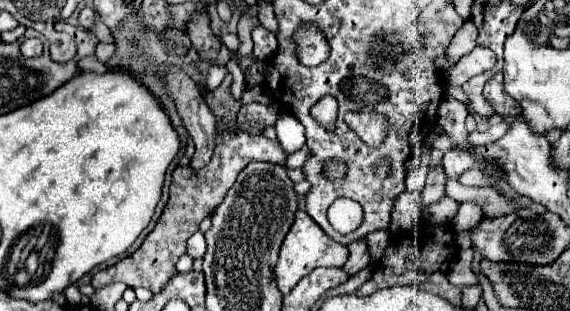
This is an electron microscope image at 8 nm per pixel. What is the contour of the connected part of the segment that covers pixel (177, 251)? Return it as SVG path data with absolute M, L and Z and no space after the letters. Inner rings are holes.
M230 77L224 79L224 83L210 95L206 95L206 101L216 115L216 119L224 121L224 135L216 135L218 145L214 149L212 161L200 169L192 171L190 167L176 167L172 173L172 185L170 185L170 199L156 223L156 227L148 233L148 237L142 241L142 245L126 259L118 261L116 265L96 271L92 275L90 285L94 289L100 289L104 285L110 285L114 281L122 281L128 287L146 287L152 293L162 291L166 283L176 275L176 261L182 253L186 253L186 241L198 231L200 221L210 215L224 199L228 189L234 185L238 173L250 163L250 161L270 161L270 163L280 163L286 165L288 153L282 149L278 139L268 139L264 135L244 133L236 128L237 114L242 107L242 102L237 101L228 91L230 87Z

